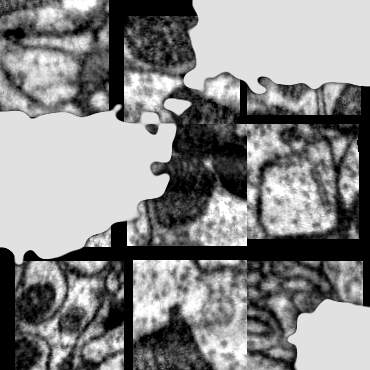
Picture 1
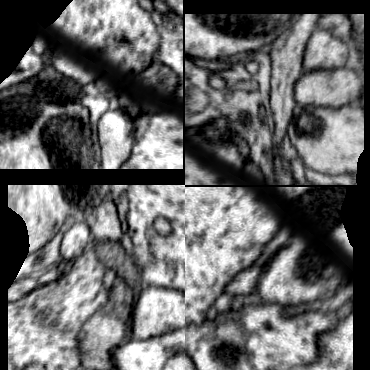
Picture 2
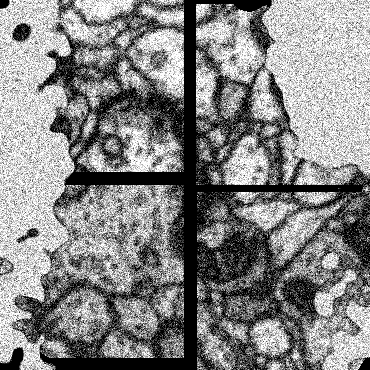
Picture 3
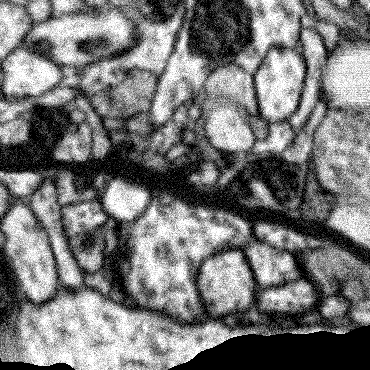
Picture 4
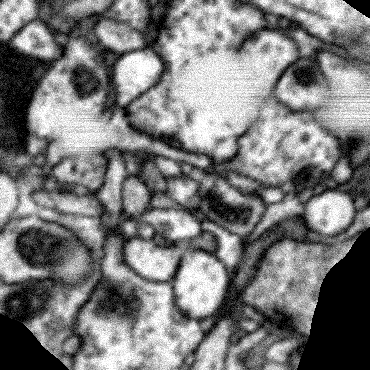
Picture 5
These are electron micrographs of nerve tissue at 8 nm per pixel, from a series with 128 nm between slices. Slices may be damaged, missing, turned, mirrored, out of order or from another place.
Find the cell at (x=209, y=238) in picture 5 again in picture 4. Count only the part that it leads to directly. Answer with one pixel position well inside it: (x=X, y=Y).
(x=260, y=128)

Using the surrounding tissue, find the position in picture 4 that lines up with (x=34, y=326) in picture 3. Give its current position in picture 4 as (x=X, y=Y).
(x=188, y=340)

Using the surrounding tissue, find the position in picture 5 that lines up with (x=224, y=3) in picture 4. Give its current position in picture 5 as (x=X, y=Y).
(x=112, y=325)

